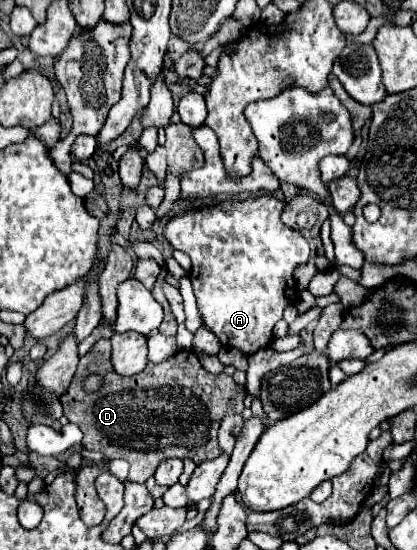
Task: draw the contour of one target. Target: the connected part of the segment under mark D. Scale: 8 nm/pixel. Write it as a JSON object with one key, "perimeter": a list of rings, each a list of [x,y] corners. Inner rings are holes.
{"perimeter":[[[99,339],[87,351],[87,355],[83,355],[79,359],[77,373],[75,373],[71,385],[67,387],[67,391],[61,395],[65,417],[83,431],[83,445],[87,449],[101,451],[107,461],[111,461],[111,459],[129,461],[131,469],[129,469],[127,479],[137,481],[137,483],[145,483],[155,473],[155,469],[159,467],[159,463],[163,459],[169,459],[169,457],[185,459],[187,457],[195,465],[199,465],[205,459],[215,459],[217,455],[223,453],[217,443],[217,429],[221,425],[223,413],[227,407],[237,409],[237,413],[241,413],[243,397],[245,397],[245,391],[237,389],[235,381],[229,375],[225,375],[225,373],[213,375],[213,373],[205,371],[203,365],[199,363],[199,357],[195,355],[195,351],[177,351],[163,363],[157,363],[157,365],[147,363],[147,367],[141,373],[131,375],[131,377],[121,377],[113,371],[109,355],[111,355],[109,339]],[[89,373],[101,373],[105,377],[105,389],[101,389],[101,393],[95,393],[93,397],[85,395],[81,391],[81,381]]]}

